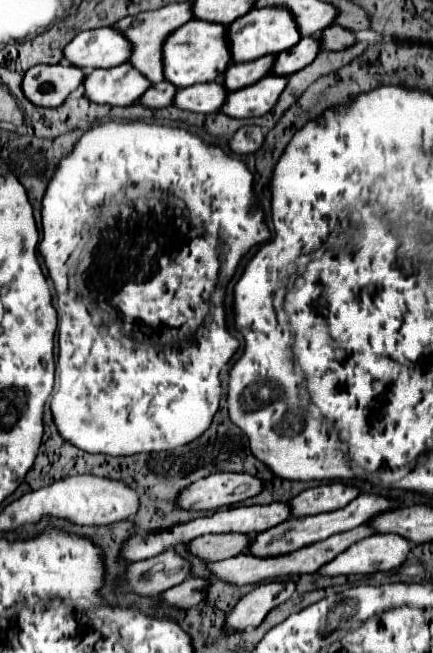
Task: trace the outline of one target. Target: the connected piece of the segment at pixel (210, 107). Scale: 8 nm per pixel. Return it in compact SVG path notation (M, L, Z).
M211 81L211 83L179 89L173 97L173 105L183 111L193 111L193 113L215 113L225 101L225 95L227 93L221 87L221 83Z

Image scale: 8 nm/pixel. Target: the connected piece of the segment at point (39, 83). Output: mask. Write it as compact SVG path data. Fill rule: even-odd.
M35 65L23 77L23 95L39 107L59 107L83 83L83 71L67 65Z

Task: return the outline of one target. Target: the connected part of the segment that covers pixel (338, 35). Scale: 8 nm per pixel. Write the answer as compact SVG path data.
M329 25L325 27L321 33L319 33L319 43L323 49L329 49L329 51L337 51L337 49L345 49L349 45L355 43L355 37L351 31L339 27L339 25Z

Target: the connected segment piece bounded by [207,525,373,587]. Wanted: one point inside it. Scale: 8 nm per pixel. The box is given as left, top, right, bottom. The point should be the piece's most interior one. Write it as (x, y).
(244, 570)

